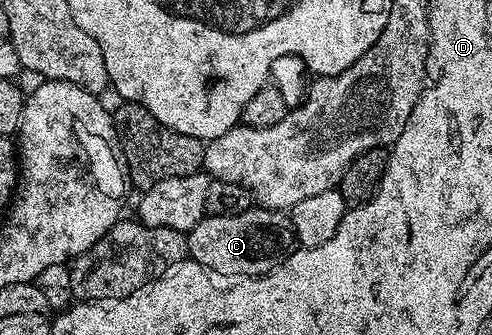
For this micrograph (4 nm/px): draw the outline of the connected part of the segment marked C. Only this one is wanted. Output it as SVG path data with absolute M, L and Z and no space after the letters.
M263 207L247 209L246 212L240 215L222 215L221 217L209 217L206 215L193 229L187 230L186 236L188 239L188 257L191 260L198 262L199 265L206 267L210 271L218 271L222 275L230 275L231 277L261 277L263 273L271 273L289 253L293 252L294 246L297 244L296 232L292 230L291 216L279 209L266 209Z

